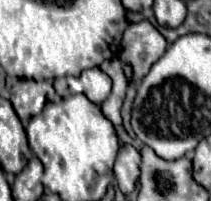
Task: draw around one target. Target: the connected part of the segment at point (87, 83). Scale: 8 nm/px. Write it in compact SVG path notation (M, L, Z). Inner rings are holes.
M97 66L83 70L75 80L79 82L79 92L83 92L97 106L101 106L111 92L111 78Z

